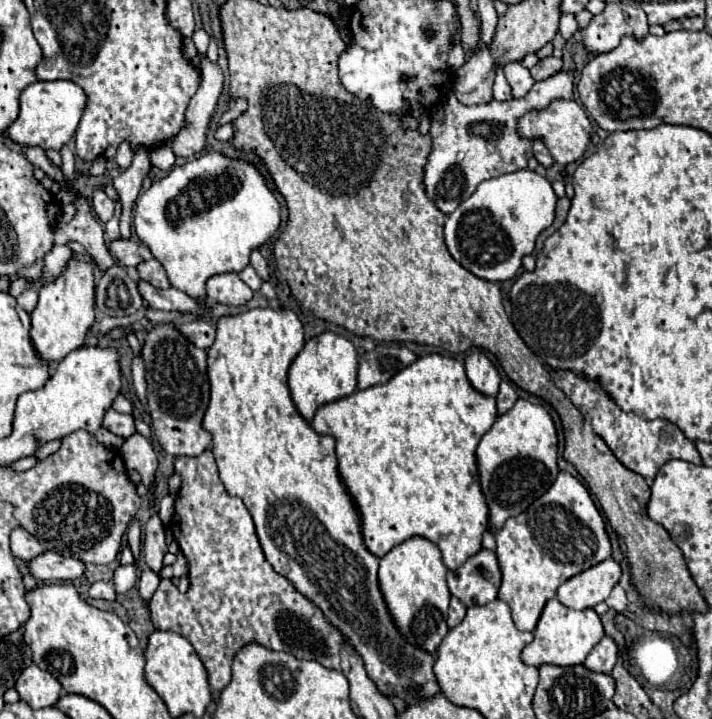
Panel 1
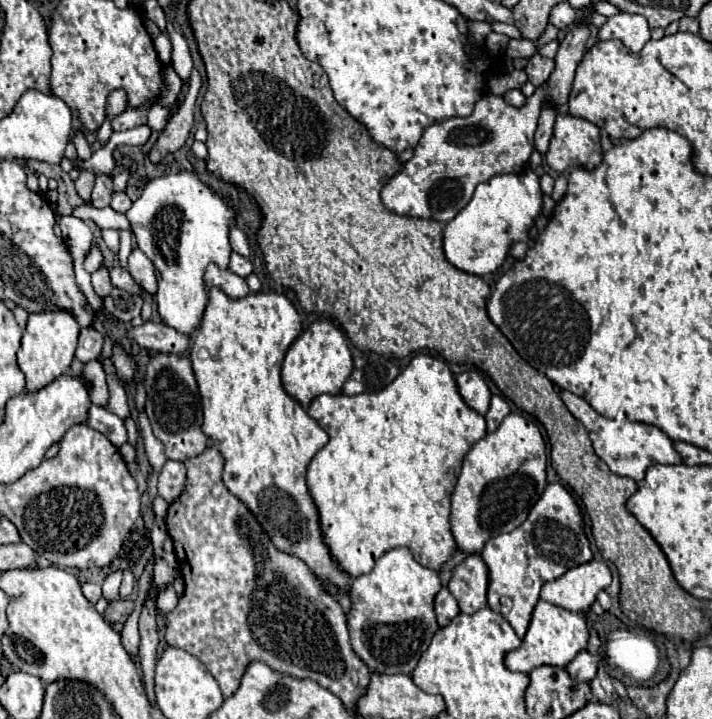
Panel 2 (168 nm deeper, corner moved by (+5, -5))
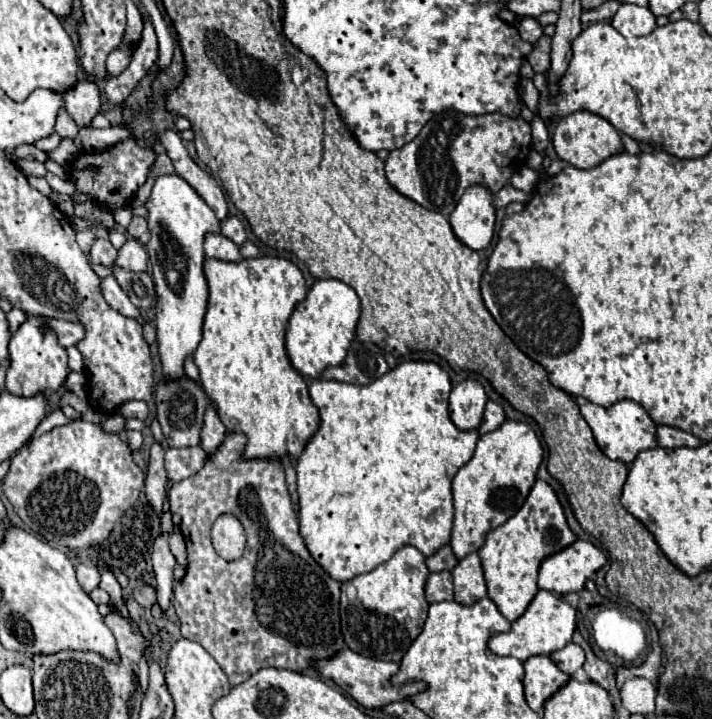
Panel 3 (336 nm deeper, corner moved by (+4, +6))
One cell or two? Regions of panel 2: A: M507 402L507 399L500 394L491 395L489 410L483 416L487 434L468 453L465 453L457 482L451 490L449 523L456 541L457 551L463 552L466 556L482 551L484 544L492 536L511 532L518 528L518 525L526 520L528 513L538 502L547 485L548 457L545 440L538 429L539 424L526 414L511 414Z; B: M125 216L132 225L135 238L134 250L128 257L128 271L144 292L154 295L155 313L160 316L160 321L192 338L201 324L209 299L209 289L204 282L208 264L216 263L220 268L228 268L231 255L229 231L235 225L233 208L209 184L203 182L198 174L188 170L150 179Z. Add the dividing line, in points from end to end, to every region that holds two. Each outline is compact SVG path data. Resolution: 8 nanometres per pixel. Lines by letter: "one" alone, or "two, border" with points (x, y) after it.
A: two, border (510, 414), (497, 428), (487, 433)
B: two, border (135, 246), (153, 265), (157, 282), (154, 295)

